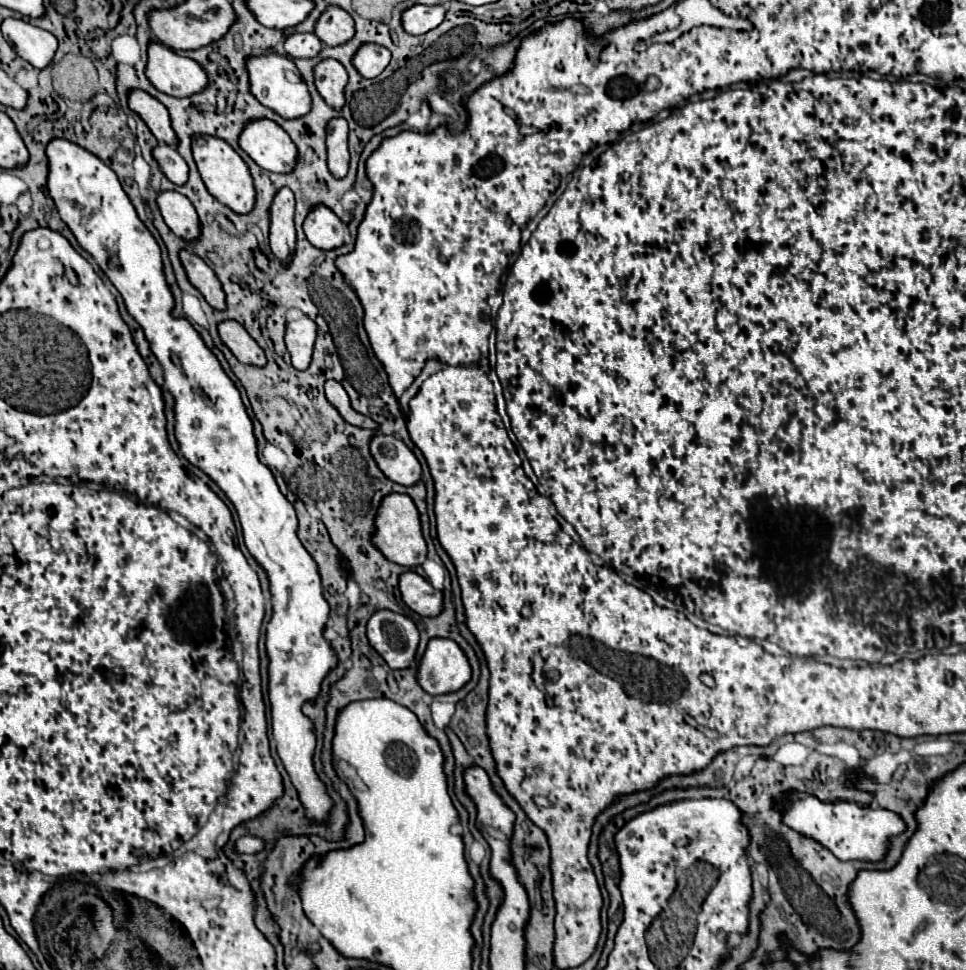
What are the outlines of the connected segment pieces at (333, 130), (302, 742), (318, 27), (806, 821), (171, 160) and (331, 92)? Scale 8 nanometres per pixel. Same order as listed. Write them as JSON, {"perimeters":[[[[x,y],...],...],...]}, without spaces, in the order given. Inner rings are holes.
{"perimeters":[[[[334,117],[326,125],[326,153],[328,169],[334,177],[342,179],[348,171],[348,123],[342,117]]],[[[56,137],[48,141],[46,157],[48,191],[62,221],[70,227],[78,245],[94,257],[118,289],[128,313],[144,329],[164,369],[166,387],[176,401],[176,439],[182,455],[194,467],[202,469],[232,501],[242,525],[246,549],[268,575],[274,609],[266,625],[272,735],[278,755],[306,807],[306,815],[324,819],[332,807],[332,799],[326,797],[324,785],[314,773],[312,753],[316,737],[310,719],[302,713],[302,705],[316,697],[324,675],[336,665],[336,653],[322,637],[330,607],[322,597],[316,563],[296,537],[298,519],[294,507],[280,493],[270,469],[258,461],[252,421],[238,389],[192,325],[186,319],[170,315],[174,299],[164,279],[160,247],[138,219],[116,173],[96,155],[68,139]]],[[[328,5],[314,25],[314,35],[332,47],[346,43],[354,35],[354,21],[344,9]]],[[[792,795],[788,811],[784,813],[784,823],[802,835],[818,839],[828,847],[838,859],[860,859],[860,861],[878,861],[884,857],[888,839],[904,831],[904,821],[886,809],[862,809],[852,803],[822,803],[812,795]]],[[[158,143],[154,149],[152,149],[152,157],[156,159],[160,171],[176,185],[182,185],[186,183],[188,179],[188,165],[186,161],[178,155],[178,151],[172,147],[172,145],[166,145],[166,143]]],[[[324,59],[314,67],[314,85],[318,93],[324,97],[324,101],[334,107],[342,109],[344,101],[344,85],[348,81],[346,69],[336,59]]]]}

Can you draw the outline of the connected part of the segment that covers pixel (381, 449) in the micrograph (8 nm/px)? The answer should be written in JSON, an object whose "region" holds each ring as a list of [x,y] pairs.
{"region":[[[374,435],[370,439],[370,455],[380,471],[394,483],[414,485],[420,479],[422,467],[414,453],[394,435]]]}

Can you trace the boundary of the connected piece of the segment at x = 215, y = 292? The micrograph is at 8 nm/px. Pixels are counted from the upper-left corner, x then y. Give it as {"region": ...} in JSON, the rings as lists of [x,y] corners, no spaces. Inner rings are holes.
{"region":[[[180,249],[180,261],[184,265],[188,281],[204,295],[208,305],[212,305],[214,309],[224,309],[226,307],[224,291],[214,275],[214,271],[198,255],[194,255],[186,249]]]}

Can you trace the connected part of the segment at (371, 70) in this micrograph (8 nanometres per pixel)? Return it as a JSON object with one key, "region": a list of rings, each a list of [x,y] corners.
{"region":[[[362,43],[352,57],[352,65],[366,79],[374,79],[378,73],[384,71],[388,63],[390,63],[390,51],[376,43]]]}

